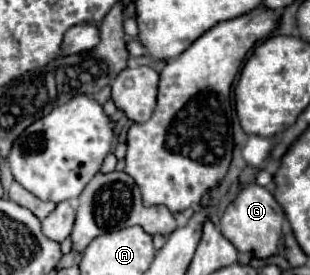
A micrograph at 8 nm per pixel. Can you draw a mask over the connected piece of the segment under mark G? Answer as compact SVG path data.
M250 183L242 189L236 201L232 201L226 207L220 219L220 231L222 235L226 235L226 239L230 239L230 243L234 243L234 247L240 253L252 251L256 259L268 259L278 253L278 245L282 239L282 223L284 223L284 211L274 199L274 195L268 189Z

